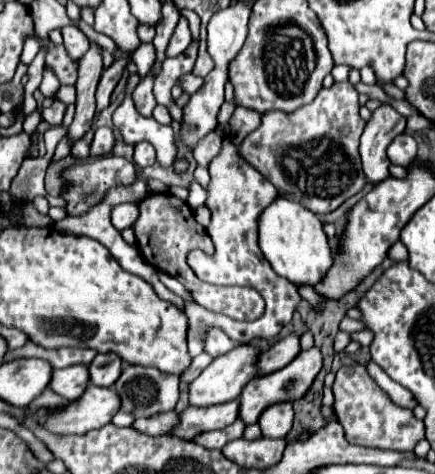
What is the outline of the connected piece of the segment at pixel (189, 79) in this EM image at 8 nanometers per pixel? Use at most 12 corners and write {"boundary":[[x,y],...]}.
{"boundary":[[185,73],[177,79],[183,93],[193,95],[203,86],[203,77]]}

